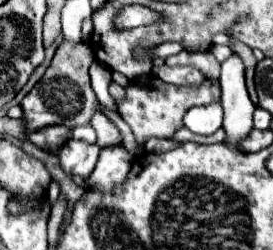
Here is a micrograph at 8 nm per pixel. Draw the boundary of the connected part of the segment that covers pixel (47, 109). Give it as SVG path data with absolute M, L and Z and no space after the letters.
M62 41L56 49L56 55L50 63L50 67L46 69L44 77L32 87L32 91L22 99L22 111L24 111L24 121L26 121L26 129L28 131L36 131L48 125L66 125L70 129L78 127L78 125L86 125L90 123L92 115L96 113L96 109L102 109L106 113L106 117L110 117L116 127L120 129L122 145L133 156L144 153L143 147L138 147L135 142L134 135L118 117L118 113L114 113L112 109L100 105L100 101L96 99L92 87L90 87L90 77L88 77L88 67L94 63L94 51L86 45L86 43L72 43L72 41Z

